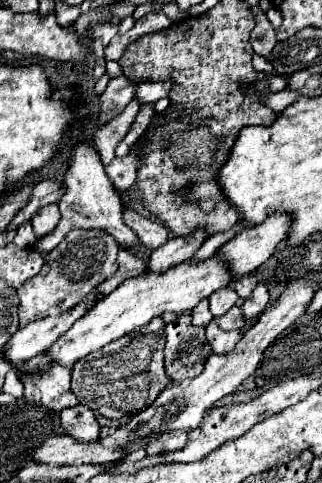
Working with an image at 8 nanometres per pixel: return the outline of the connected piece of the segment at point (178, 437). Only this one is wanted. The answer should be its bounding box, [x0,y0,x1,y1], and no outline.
[146,432,188,456]

